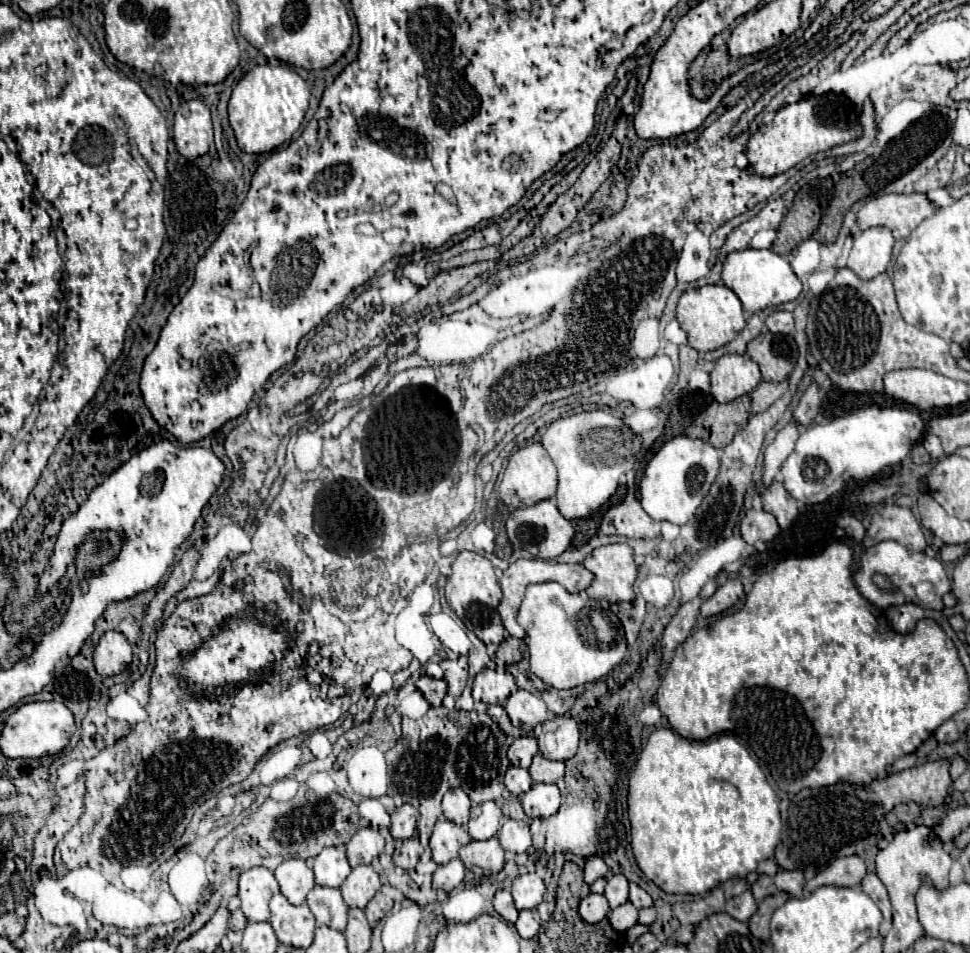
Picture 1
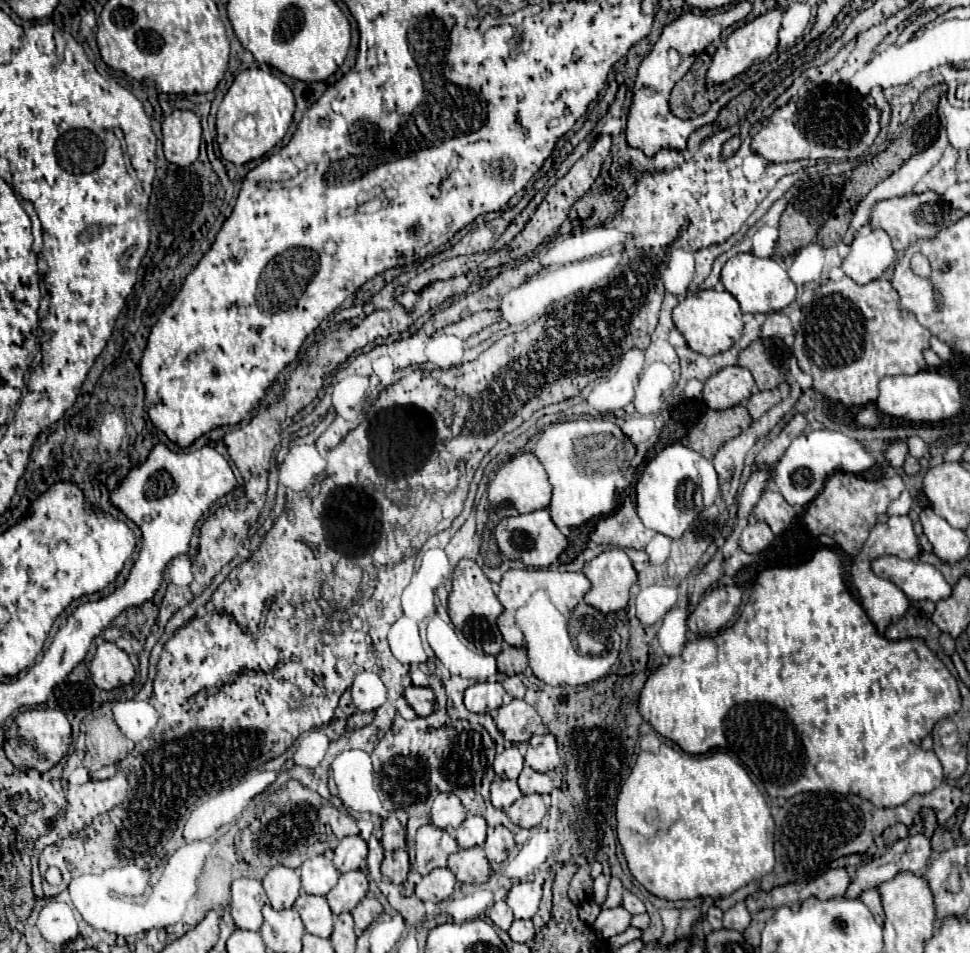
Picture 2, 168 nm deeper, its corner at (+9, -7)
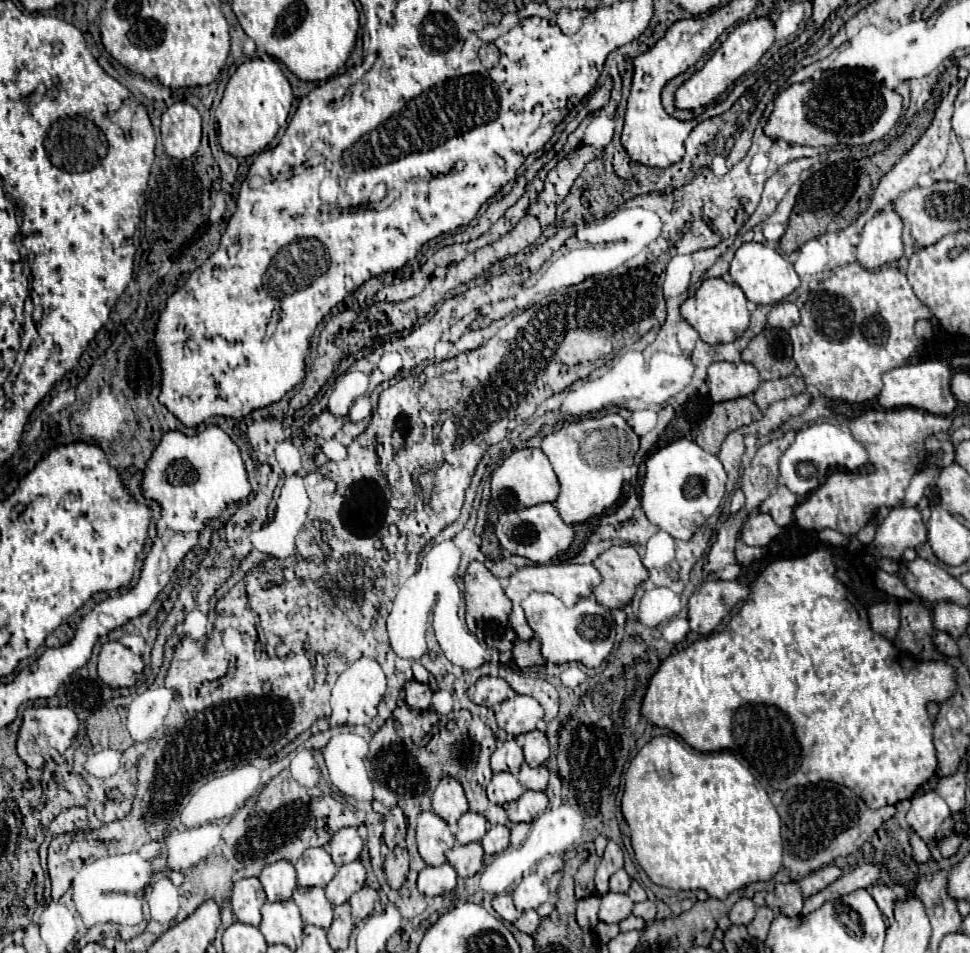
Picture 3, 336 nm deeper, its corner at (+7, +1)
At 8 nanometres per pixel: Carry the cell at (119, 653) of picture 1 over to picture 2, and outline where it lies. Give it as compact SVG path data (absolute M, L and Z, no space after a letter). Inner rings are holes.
M102 642L92 658L90 676L98 688L114 690L130 684L136 676L136 670L124 650L112 642Z

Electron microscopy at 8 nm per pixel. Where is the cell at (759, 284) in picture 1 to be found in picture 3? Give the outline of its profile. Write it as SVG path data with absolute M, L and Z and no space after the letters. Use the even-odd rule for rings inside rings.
M744 242L736 250L730 262L730 276L742 288L746 298L754 304L776 304L790 296L796 288L800 288L800 278L794 266L788 260L784 260L776 250L758 242Z

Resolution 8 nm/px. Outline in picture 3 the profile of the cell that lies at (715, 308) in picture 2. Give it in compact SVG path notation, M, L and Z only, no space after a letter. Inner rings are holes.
M706 278L694 296L686 298L680 306L682 318L700 334L706 344L724 344L740 338L750 324L750 312L746 308L748 300L738 284L724 282L722 278Z

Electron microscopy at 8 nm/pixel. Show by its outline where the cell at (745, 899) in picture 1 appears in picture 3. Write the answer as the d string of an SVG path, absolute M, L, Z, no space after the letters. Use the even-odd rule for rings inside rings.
M740 898L740 900L732 906L732 910L728 912L728 918L730 918L730 922L736 924L736 926L740 926L740 924L746 926L746 924L752 922L754 912L756 912L756 906L752 904L752 900L750 900L750 898Z

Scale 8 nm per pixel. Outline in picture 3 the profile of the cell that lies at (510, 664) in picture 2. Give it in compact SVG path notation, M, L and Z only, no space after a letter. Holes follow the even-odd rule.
M536 638L532 640L516 640L514 648L512 648L512 658L520 668L528 668L528 666L536 666L542 664L544 658L540 654L540 642Z

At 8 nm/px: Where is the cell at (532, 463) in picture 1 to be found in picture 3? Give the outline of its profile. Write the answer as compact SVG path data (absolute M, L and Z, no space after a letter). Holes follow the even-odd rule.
M524 448L514 454L510 454L502 466L492 474L490 480L492 486L492 502L498 508L498 512L508 510L524 510L536 504L554 502L558 498L558 478L546 458L546 454L540 448Z

